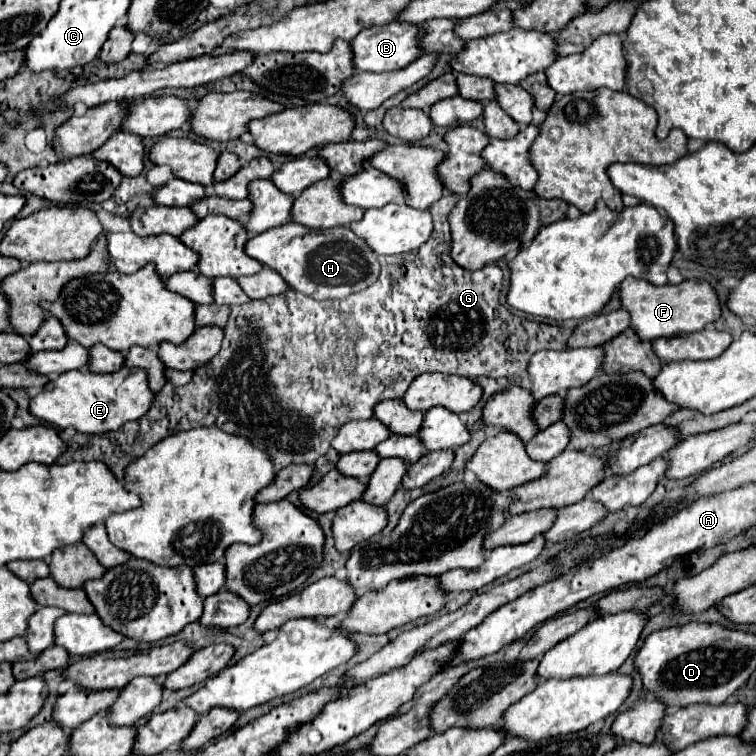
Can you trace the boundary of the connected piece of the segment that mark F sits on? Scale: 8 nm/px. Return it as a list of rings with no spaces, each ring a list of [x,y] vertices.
[[[628,277],[620,287],[622,305],[632,315],[632,329],[644,341],[654,341],[658,337],[674,337],[684,333],[696,333],[710,327],[722,315],[722,303],[716,295],[716,289],[708,281],[686,279],[680,285],[662,285],[656,287],[646,279]]]

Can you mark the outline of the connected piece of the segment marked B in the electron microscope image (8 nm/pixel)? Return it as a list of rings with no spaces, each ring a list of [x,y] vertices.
[[[390,21],[380,27],[368,27],[360,31],[360,35],[356,35],[356,39],[352,41],[354,65],[360,71],[374,71],[374,73],[402,69],[422,55],[422,39],[424,39],[424,27],[414,23]]]

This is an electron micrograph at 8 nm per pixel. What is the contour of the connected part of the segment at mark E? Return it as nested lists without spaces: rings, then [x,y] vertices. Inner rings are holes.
[[[122,367],[116,373],[92,373],[86,369],[62,373],[30,401],[32,415],[40,417],[52,427],[74,427],[78,433],[116,431],[128,421],[138,421],[152,407],[154,393],[148,387],[148,373],[138,367]]]

